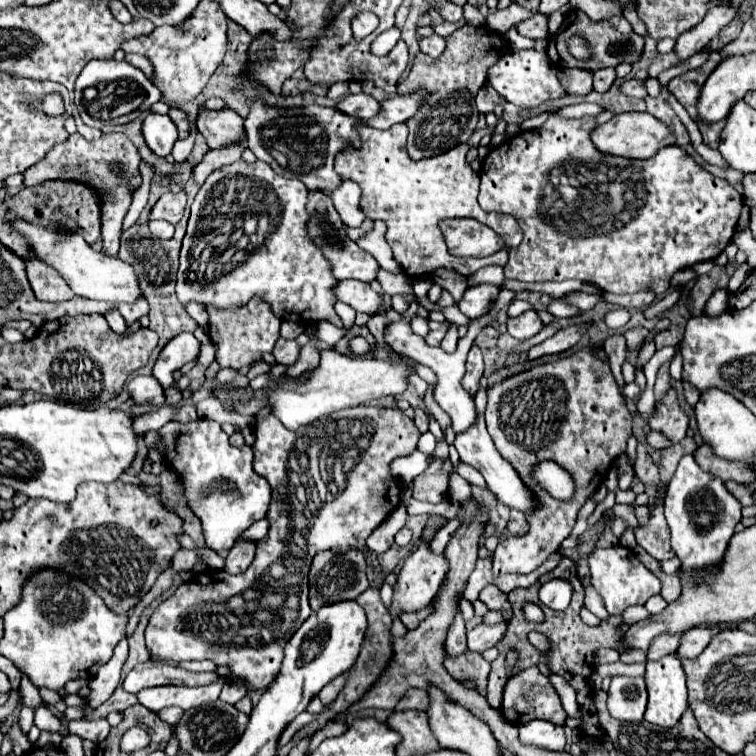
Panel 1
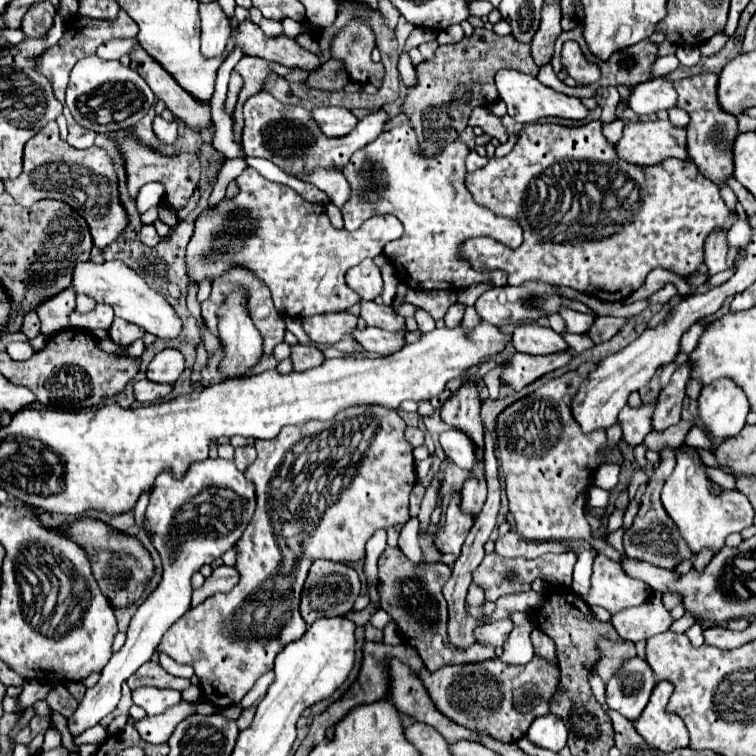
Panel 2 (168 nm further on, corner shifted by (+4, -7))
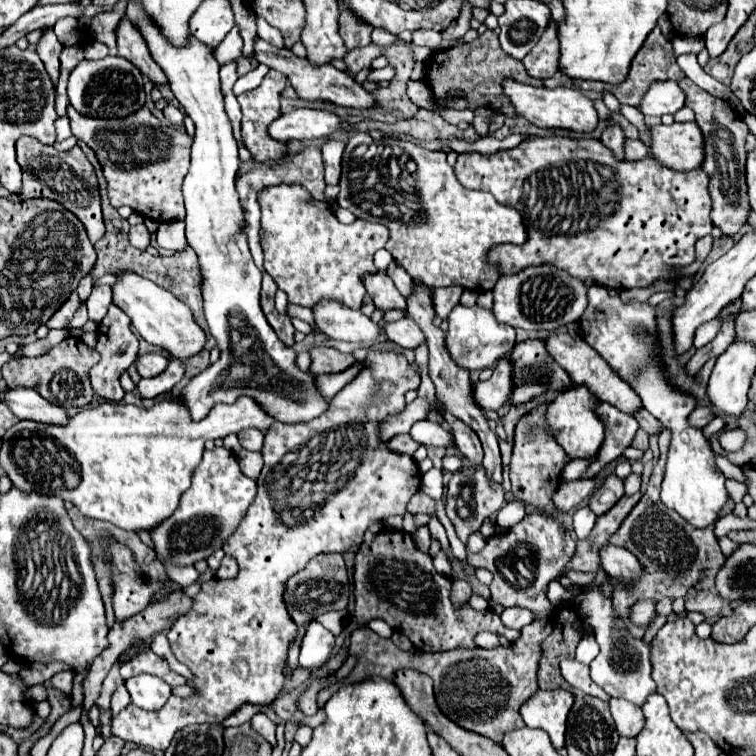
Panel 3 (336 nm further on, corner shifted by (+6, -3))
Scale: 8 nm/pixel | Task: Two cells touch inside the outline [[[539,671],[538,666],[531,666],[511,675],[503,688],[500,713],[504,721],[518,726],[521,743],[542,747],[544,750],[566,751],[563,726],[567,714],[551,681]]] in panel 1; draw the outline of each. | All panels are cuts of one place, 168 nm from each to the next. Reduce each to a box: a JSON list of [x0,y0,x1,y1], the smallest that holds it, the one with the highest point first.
[[500,666,567,726],[518,719,566,751]]

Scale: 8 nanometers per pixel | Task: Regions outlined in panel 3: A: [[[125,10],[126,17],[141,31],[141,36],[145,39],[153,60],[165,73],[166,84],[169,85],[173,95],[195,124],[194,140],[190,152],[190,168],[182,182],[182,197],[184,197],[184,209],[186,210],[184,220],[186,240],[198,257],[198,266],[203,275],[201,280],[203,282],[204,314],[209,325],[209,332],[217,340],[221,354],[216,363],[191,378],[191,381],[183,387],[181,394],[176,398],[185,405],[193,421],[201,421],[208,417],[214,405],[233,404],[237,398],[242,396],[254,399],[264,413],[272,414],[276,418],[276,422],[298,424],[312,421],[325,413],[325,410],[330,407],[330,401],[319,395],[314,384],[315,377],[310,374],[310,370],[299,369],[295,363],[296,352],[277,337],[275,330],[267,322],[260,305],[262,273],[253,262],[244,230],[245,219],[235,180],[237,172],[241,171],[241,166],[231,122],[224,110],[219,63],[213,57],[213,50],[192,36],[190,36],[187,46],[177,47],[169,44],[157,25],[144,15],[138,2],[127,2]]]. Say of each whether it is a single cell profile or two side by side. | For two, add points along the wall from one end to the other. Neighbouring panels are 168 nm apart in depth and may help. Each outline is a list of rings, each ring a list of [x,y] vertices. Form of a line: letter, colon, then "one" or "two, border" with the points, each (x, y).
A: one

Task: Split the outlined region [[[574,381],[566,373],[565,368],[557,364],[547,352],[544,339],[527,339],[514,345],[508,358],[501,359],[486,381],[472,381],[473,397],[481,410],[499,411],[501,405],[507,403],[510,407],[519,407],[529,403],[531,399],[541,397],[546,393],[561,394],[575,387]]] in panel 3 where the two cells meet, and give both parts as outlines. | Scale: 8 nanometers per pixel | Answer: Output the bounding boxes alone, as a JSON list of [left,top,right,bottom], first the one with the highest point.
[[506,339,576,407],[472,358,513,411]]

